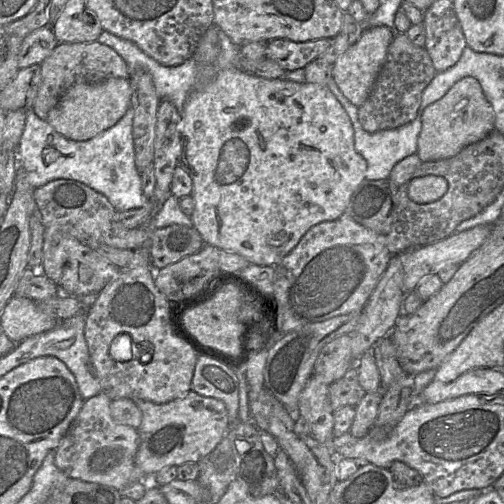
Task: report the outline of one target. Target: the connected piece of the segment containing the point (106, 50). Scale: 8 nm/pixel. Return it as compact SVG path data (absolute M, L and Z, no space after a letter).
M98 42L58 43L51 54L42 62L41 84L32 110L42 120L47 120L50 110L75 84L100 83L109 78L129 78L127 64L111 47Z

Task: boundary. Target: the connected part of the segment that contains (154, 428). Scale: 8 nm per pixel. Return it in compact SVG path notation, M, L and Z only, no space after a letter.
M192 390L184 397L167 403L133 401L142 411L142 422L137 428L140 443L135 463L146 475L156 474L166 466L201 461L218 446L229 430L228 413L223 401Z

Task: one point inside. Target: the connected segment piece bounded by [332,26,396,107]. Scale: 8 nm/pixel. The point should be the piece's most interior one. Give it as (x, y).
(355, 71)

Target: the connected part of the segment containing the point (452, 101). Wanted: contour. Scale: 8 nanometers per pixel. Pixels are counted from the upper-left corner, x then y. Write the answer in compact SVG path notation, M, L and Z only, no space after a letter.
M469 76L456 82L441 99L429 105L421 121L416 154L422 162L453 157L495 130L494 110L478 80Z

